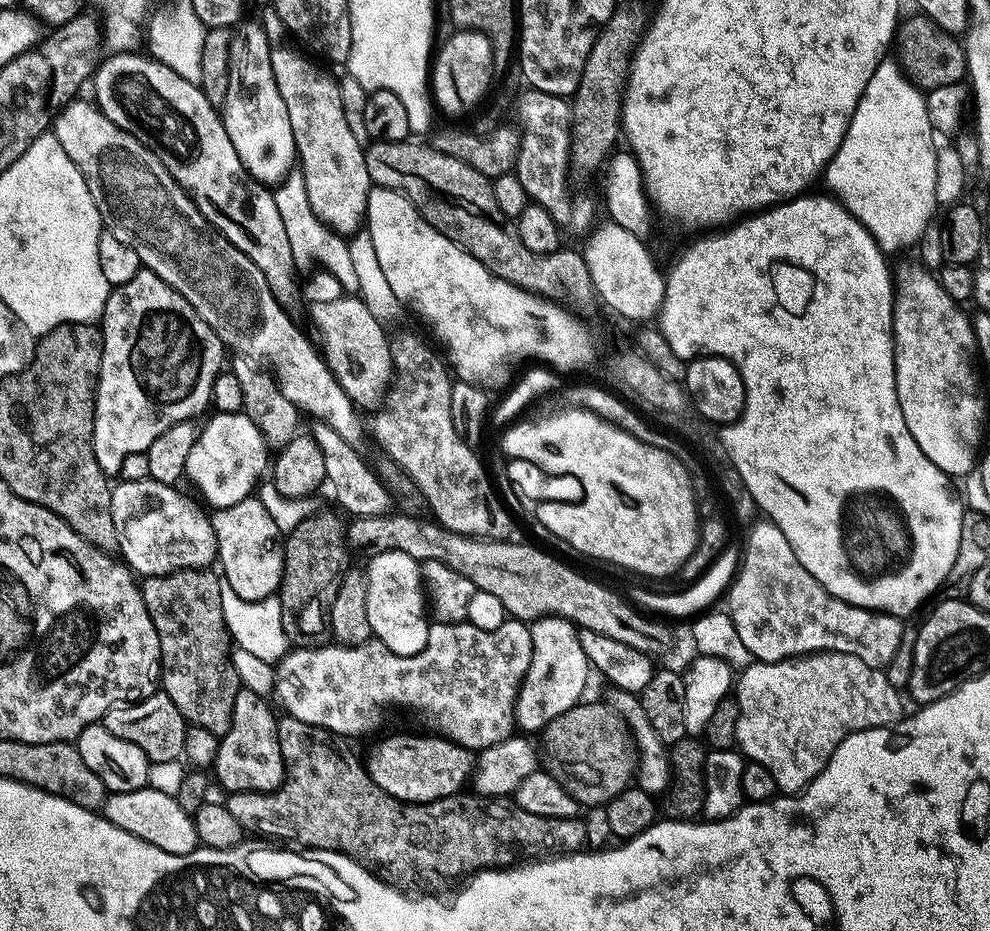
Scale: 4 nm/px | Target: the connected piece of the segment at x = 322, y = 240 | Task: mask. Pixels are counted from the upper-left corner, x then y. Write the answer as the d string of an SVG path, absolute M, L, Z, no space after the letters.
M293 170L274 188L278 202L278 215L286 225L286 238L290 238L292 252L301 261L313 260L323 271L333 275L341 283L343 291L348 294L359 293L358 275L354 274L353 259L348 249L349 241L339 232L326 227L314 214L310 206L310 198L306 194L304 173Z

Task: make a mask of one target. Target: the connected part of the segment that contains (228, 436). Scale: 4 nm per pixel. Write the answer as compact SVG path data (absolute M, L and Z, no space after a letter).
M244 411L216 412L213 417L208 425L205 423L201 427L198 442L194 442L190 449L190 458L186 458L186 476L212 503L213 509L229 508L257 491L270 464L270 449L258 426L250 422Z

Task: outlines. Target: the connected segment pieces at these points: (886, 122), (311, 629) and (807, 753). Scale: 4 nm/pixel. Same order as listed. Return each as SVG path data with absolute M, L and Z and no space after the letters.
M881 59L874 70L874 78L866 82L866 90L850 118L848 132L842 138L842 146L824 169L823 183L828 183L827 191L857 220L861 220L877 241L892 239L896 248L902 248L906 244L915 245L926 229L926 224L934 218L935 212L932 211L937 211L938 208L934 194L936 159L932 145L933 135L925 93L904 75L895 59Z
M316 510L283 537L284 573L278 589L282 626L289 641L301 648L329 643L328 611L338 594L344 573L349 571L349 549L343 538L345 525L332 512Z
M810 652L791 660L753 662L739 673L734 684L734 698L740 707L736 744L751 763L766 766L766 770L774 774L781 793L803 792L847 736L867 728L887 728L901 719L900 696L888 681L887 671L866 666L866 662L854 658L854 654Z

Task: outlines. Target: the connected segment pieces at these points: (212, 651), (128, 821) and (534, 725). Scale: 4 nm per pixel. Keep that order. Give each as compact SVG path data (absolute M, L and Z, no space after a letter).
M187 568L165 576L146 576L142 580L142 591L150 622L158 630L160 643L160 683L162 690L178 706L189 725L205 728L210 734L224 738L232 731L232 715L238 707L242 685L238 678L234 659L234 644L228 635L228 627L222 614L222 580L208 568Z
M152 787L111 793L105 799L102 814L119 829L170 854L192 853L199 845L193 817L180 808L175 795L170 796Z
M541 616L539 620L531 621L532 629L532 657L530 670L526 670L524 684L520 687L520 694L516 699L516 722L525 733L539 733L558 714L566 714L575 704L585 699L584 691L588 688L588 672L590 665L586 654L582 650L580 633L571 620L562 616Z

